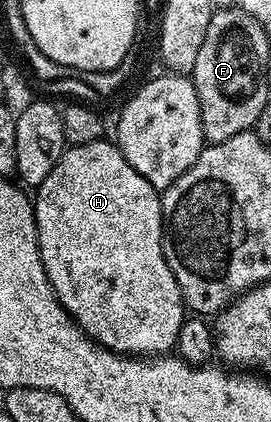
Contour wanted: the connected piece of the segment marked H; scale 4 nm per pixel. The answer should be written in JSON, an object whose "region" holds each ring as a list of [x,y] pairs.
{"region":[[[101,138],[88,142],[86,145],[67,147],[62,157],[52,166],[52,174],[44,178],[44,182],[37,185],[33,193],[32,203],[34,217],[36,218],[36,230],[38,231],[38,245],[40,246],[40,258],[44,262],[44,270],[48,274],[48,282],[56,294],[56,298],[62,303],[62,308],[78,323],[84,335],[100,348],[107,348],[110,352],[120,352],[124,356],[141,356],[143,358],[157,358],[169,353],[177,345],[180,326],[184,319],[184,305],[182,295],[178,289],[176,278],[164,258],[162,249],[162,197],[159,189],[153,188],[141,174],[124,158],[124,154],[118,149],[113,139]]]}

